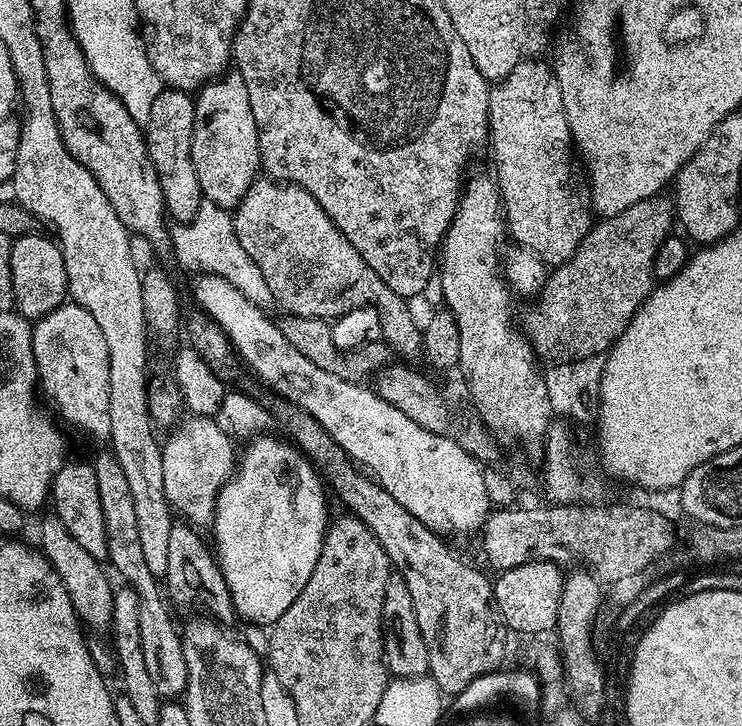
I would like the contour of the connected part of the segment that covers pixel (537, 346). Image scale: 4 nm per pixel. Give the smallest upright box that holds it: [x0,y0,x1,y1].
[522,194,674,358]

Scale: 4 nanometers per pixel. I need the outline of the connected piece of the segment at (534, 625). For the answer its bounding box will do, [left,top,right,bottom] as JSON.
[492,560,566,632]

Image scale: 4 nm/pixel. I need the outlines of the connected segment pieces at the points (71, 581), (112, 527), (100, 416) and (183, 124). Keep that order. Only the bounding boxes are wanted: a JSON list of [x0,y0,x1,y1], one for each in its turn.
[[38,514,115,633],[94,450,189,700],[32,302,110,441],[142,87,205,225]]

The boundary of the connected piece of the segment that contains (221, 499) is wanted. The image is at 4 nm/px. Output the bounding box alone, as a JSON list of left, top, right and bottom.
[210,434,330,626]

